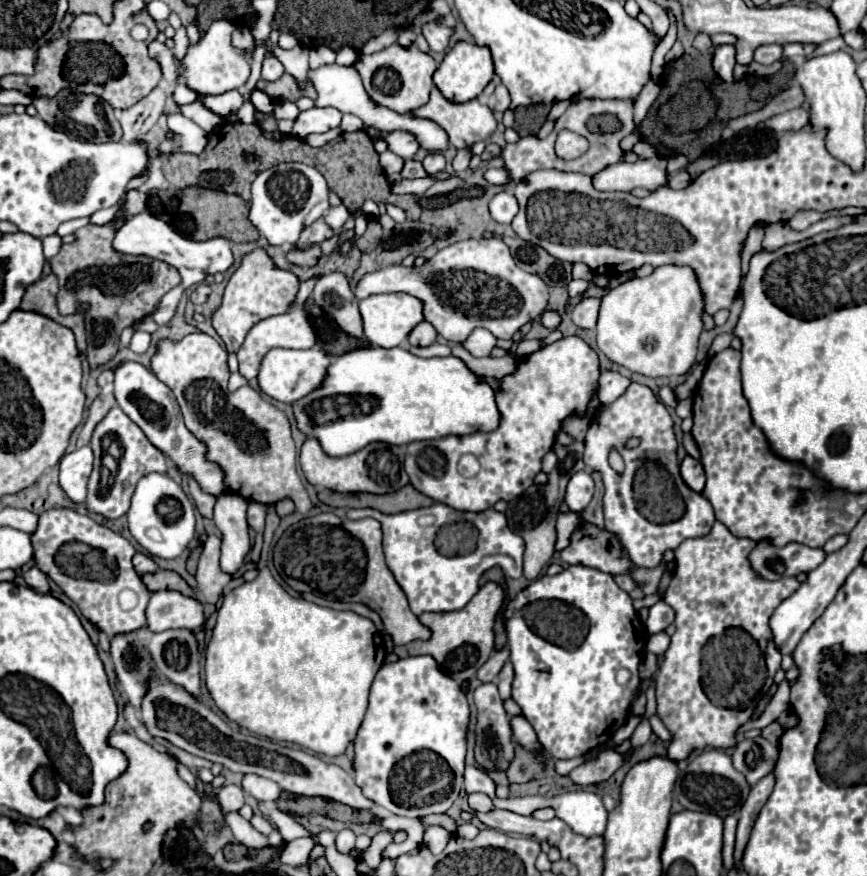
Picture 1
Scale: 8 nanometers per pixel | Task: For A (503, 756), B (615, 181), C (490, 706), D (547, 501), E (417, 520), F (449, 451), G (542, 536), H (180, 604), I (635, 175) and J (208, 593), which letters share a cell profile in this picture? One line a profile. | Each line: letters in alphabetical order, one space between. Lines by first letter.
A C
B I
D G
E
F
H
J

